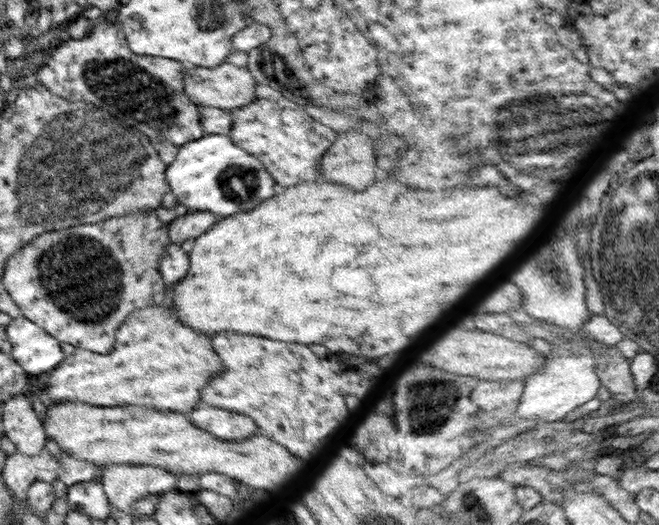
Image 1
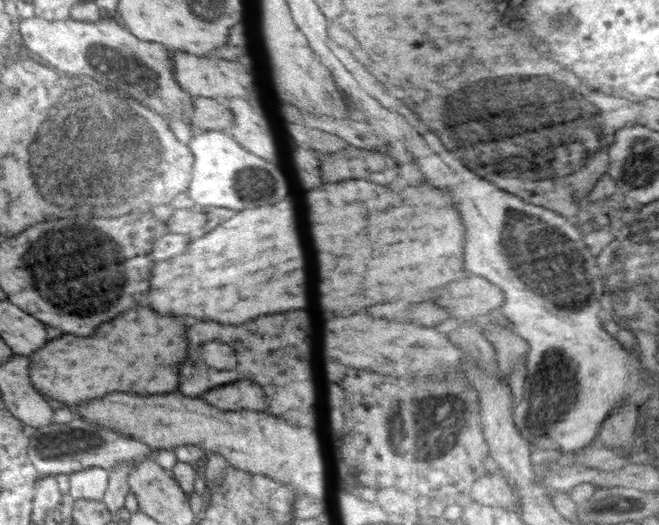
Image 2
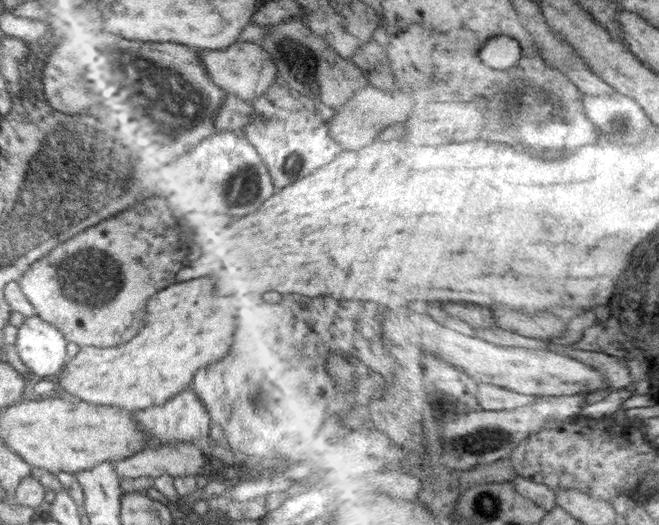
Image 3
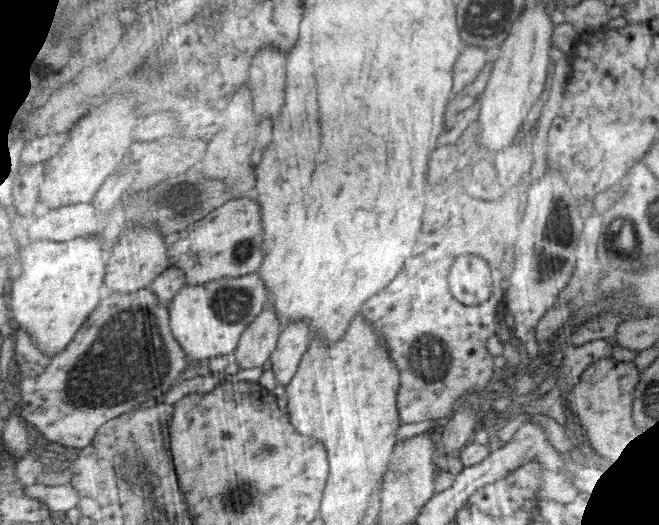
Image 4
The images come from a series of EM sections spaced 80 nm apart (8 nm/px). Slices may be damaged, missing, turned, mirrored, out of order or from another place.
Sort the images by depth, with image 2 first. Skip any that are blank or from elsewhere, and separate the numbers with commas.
2, 1, 3, 4

